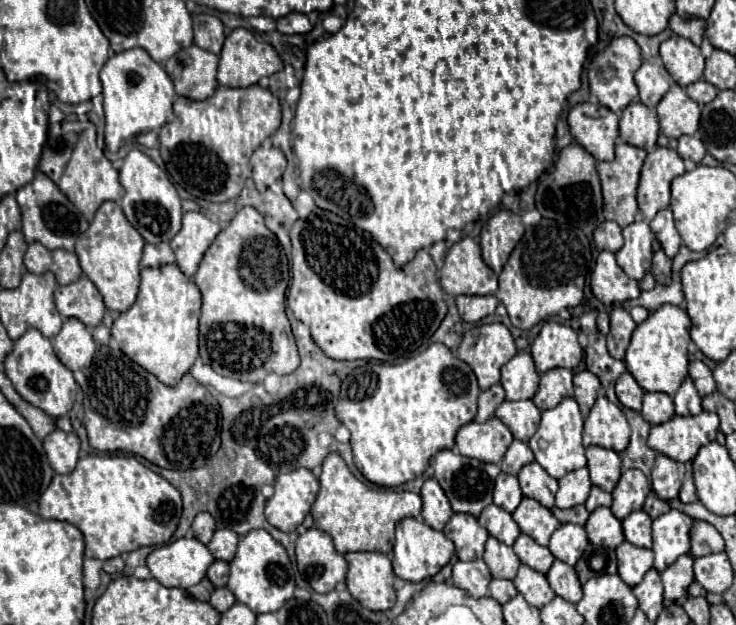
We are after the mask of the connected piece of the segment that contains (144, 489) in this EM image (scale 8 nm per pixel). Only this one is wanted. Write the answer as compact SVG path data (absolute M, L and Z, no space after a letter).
M88 455L68 475L54 475L40 497L40 517L60 519L76 525L86 541L86 557L100 561L136 551L140 547L164 545L174 535L182 515L182 495L162 475L154 473L134 457Z

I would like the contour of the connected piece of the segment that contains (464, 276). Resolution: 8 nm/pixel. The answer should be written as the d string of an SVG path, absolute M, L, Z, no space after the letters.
M464 237L448 249L440 285L452 295L494 295L498 277L484 263L480 245L472 237Z

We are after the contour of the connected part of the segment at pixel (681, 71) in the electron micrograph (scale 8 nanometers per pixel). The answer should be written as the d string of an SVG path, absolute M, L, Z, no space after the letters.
M684 37L666 39L660 45L660 57L664 61L664 67L680 87L696 83L704 73L704 57L700 49Z

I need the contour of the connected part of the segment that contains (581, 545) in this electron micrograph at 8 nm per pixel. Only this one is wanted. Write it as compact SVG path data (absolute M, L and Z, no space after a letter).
M566 523L554 531L548 547L556 559L560 559L568 565L576 565L576 561L582 557L584 549L586 549L586 545L588 545L586 529L582 525Z

